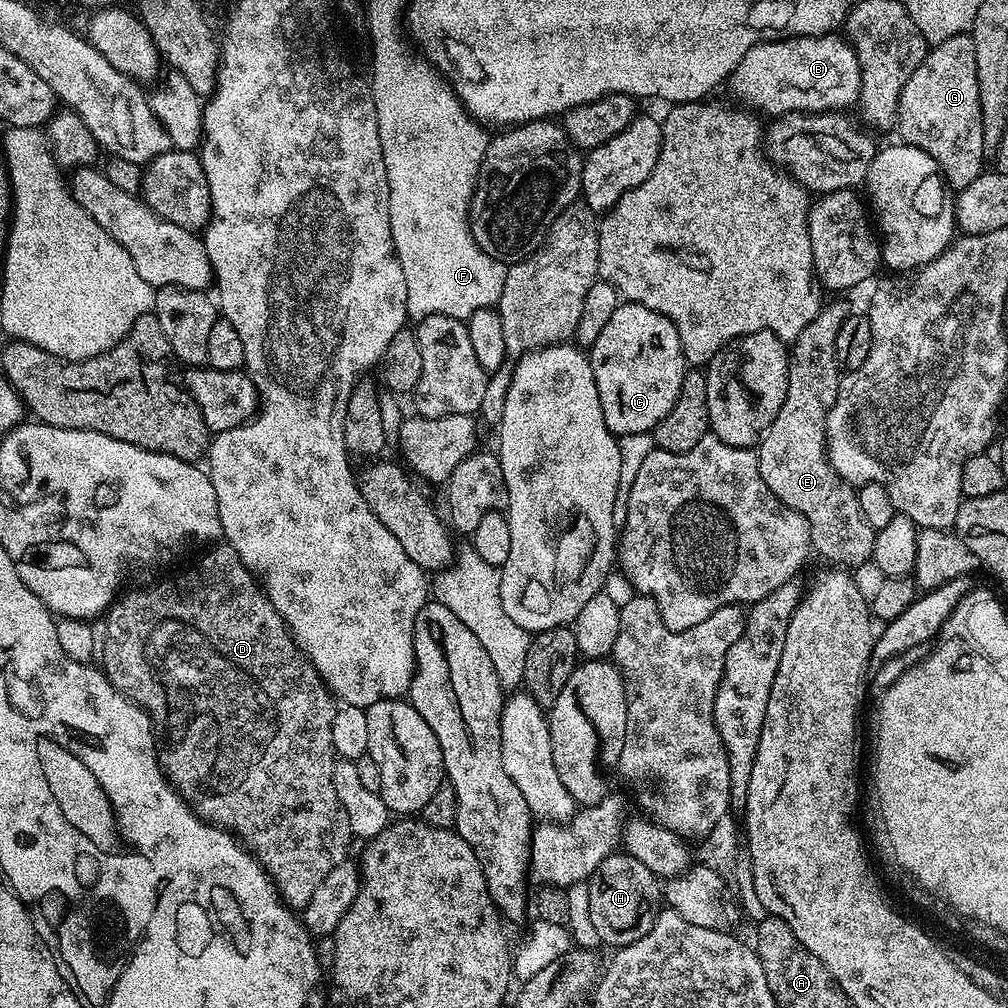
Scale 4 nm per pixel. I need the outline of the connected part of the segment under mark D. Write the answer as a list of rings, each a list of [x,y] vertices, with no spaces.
[[[227,542],[209,547],[204,554],[189,572],[184,572],[173,580],[164,580],[161,584],[152,584],[149,588],[140,588],[137,592],[125,591],[113,603],[106,613],[108,621],[104,624],[104,632],[102,628],[102,671],[123,696],[134,701],[152,717],[158,733],[158,763],[167,783],[179,792],[188,807],[201,820],[231,832],[245,849],[256,857],[260,867],[272,877],[272,883],[276,885],[283,903],[293,910],[300,910],[308,903],[312,891],[319,886],[322,878],[326,878],[330,870],[349,859],[348,843],[353,843],[354,840],[350,830],[350,818],[346,818],[346,810],[342,810],[342,802],[338,802],[338,794],[332,781],[332,770],[336,766],[338,755],[332,746],[334,735],[331,727],[338,708],[336,704],[332,705],[333,697],[327,687],[319,683],[311,684],[304,677],[304,672],[300,669],[302,653],[296,647],[292,633],[262,591],[257,577],[244,565],[242,558],[238,558],[238,554]]]

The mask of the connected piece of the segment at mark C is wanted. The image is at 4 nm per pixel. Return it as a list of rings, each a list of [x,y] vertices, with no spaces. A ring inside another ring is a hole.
[[[617,303],[610,322],[593,342],[590,359],[594,370],[594,382],[598,386],[598,398],[602,402],[602,414],[606,426],[616,437],[639,432],[652,432],[656,425],[670,414],[678,394],[682,390],[686,361],[684,347],[680,345],[678,330],[662,314],[641,304]]]

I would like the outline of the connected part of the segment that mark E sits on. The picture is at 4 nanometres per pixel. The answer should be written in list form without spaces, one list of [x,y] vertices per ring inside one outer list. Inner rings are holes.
[[[825,303],[819,314],[802,330],[796,340],[791,341],[788,358],[788,389],[782,402],[782,410],[770,422],[758,445],[760,473],[770,486],[770,490],[783,504],[796,509],[806,518],[812,535],[812,546],[815,555],[825,556],[828,562],[836,566],[852,566],[848,564],[868,564],[872,558],[877,529],[866,522],[862,514],[860,497],[853,485],[840,479],[828,460],[828,411],[836,402],[836,391],[840,388],[842,369],[838,358],[838,330],[842,322],[849,316],[850,308],[844,304]]]

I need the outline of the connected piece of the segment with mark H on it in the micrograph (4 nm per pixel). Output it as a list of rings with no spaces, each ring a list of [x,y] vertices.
[[[617,850],[600,863],[598,870],[587,881],[589,888],[590,919],[601,945],[612,944],[613,949],[638,942],[654,926],[662,911],[662,884],[657,876],[638,858]]]

